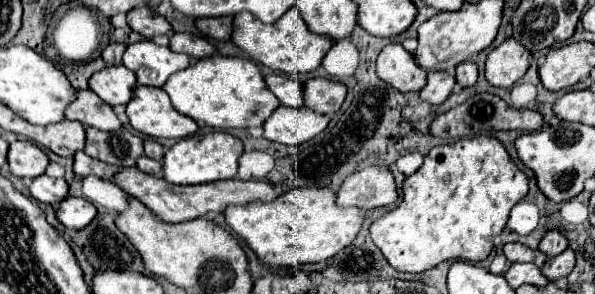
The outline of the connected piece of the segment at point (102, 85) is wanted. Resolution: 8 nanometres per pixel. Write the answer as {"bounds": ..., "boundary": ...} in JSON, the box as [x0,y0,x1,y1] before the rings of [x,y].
{"bounds":[89,64,137,106],"boundary":[[[123,64],[105,66],[103,70],[95,72],[89,78],[89,88],[111,106],[127,104],[133,96],[135,86],[137,86],[135,74],[129,68],[125,68]]]}

